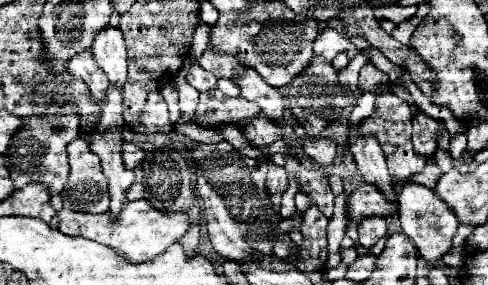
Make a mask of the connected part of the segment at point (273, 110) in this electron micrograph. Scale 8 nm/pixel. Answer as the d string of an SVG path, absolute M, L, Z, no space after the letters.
M245 67L245 71L235 79L235 85L241 89L241 97L255 101L267 117L279 119L285 115L285 97L279 89L267 85L253 67Z

